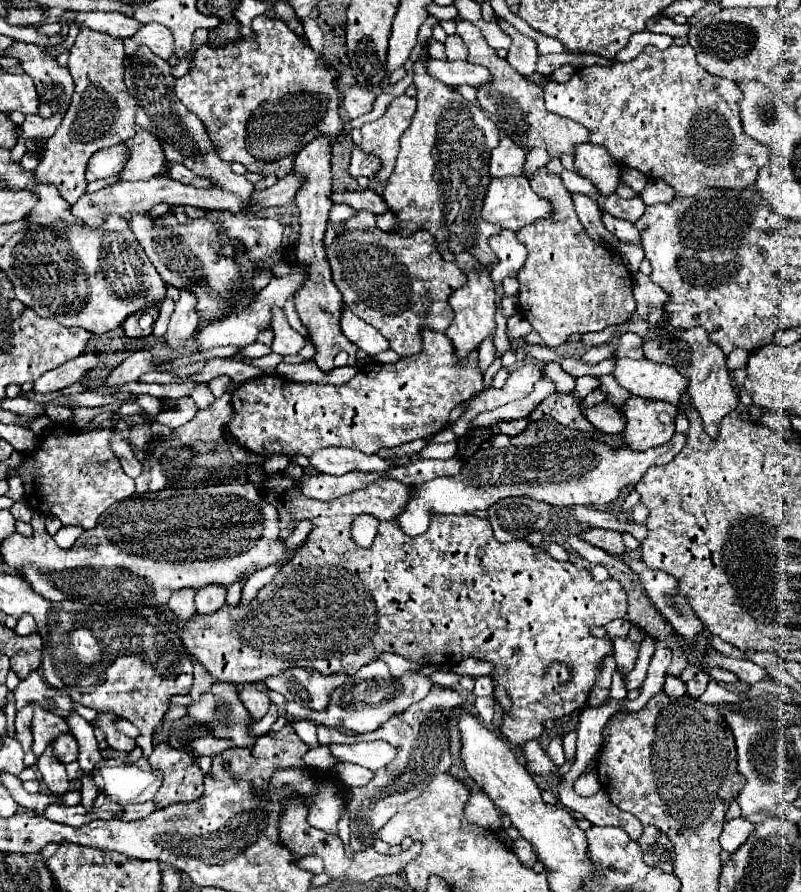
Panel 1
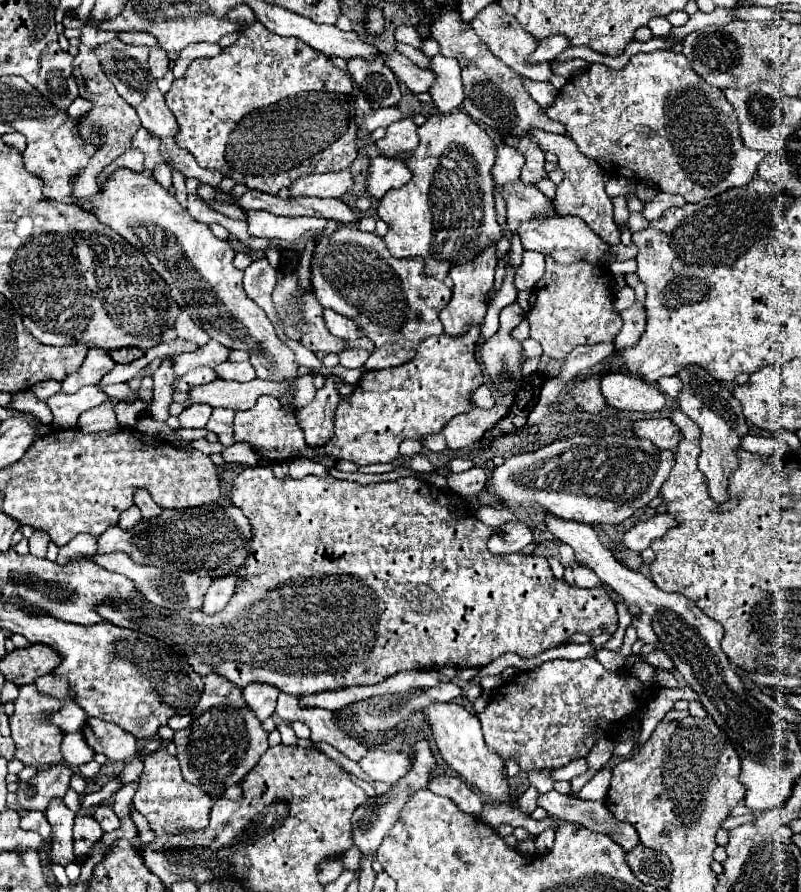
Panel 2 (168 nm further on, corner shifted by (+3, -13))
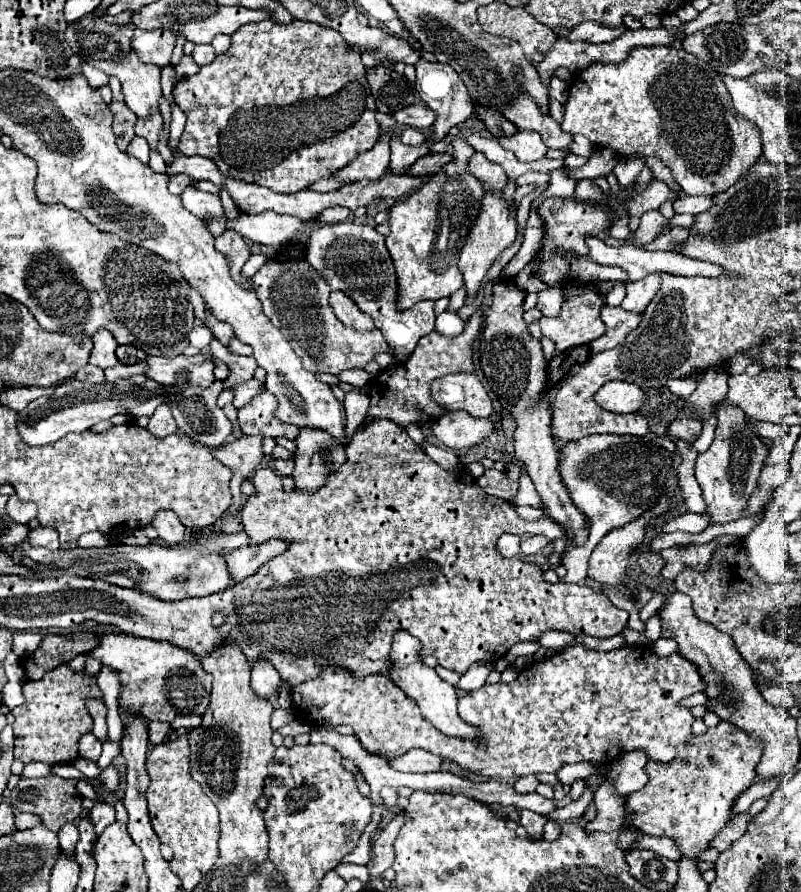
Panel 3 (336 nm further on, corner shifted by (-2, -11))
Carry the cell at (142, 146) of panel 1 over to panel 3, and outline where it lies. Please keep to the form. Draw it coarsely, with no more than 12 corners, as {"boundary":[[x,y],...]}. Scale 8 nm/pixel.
{"boundary":[[159,112],[137,120],[135,134],[157,152],[163,118]]}

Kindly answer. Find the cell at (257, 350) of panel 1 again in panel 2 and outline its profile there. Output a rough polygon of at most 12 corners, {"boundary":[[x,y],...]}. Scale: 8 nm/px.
{"boundary":[[224,362],[214,372],[220,378],[248,382],[256,378],[250,362]]}

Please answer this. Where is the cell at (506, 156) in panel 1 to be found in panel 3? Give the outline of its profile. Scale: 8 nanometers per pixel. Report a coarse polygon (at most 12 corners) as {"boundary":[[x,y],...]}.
{"boundary":[[519,130],[499,138],[519,162],[545,156],[547,146],[535,132]]}

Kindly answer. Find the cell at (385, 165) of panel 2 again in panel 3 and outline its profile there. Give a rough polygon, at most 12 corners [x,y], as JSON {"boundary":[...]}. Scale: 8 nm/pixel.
{"boundary":[[427,154],[405,176],[431,176],[445,162],[445,154]]}

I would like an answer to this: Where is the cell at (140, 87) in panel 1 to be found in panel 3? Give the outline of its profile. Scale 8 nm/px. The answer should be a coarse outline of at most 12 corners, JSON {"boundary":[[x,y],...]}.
{"boundary":[[83,16],[67,42],[83,62],[119,78],[139,118],[159,110],[161,68],[131,48],[133,30]]}

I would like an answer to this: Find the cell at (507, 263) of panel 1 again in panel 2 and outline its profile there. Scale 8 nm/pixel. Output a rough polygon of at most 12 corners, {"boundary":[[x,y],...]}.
{"boundary":[[524,252],[514,278],[518,292],[532,290],[544,274],[544,254]]}

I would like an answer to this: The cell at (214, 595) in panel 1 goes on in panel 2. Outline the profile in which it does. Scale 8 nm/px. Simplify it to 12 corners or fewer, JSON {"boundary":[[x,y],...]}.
{"boundary":[[240,570],[220,576],[206,592],[202,610],[222,612],[236,590]]}

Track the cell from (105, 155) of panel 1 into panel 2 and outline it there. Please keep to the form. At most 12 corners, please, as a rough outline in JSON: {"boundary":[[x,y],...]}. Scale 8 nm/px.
{"boundary":[[130,148],[102,172],[98,182],[106,180],[116,168],[144,170],[144,154]]}

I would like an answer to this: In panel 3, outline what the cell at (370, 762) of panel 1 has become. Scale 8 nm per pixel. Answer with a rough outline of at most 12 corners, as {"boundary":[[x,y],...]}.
{"boundary":[[411,750],[389,760],[399,772],[437,772],[441,756]]}

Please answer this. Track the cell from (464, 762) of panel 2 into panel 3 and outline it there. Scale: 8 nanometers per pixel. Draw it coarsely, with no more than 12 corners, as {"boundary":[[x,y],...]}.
{"boundary":[[395,634],[389,674],[447,736],[475,740],[457,690],[417,658],[421,644]]}

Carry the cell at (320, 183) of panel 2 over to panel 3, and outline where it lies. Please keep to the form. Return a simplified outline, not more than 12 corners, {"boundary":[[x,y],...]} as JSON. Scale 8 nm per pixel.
{"boundary":[[389,136],[357,156],[335,180],[379,180],[389,166]]}

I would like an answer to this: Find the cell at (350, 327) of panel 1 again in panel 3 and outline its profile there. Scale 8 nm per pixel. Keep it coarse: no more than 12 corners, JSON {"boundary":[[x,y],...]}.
{"boundary":[[331,292],[335,316],[349,328],[375,328],[371,316],[361,312],[343,292]]}

